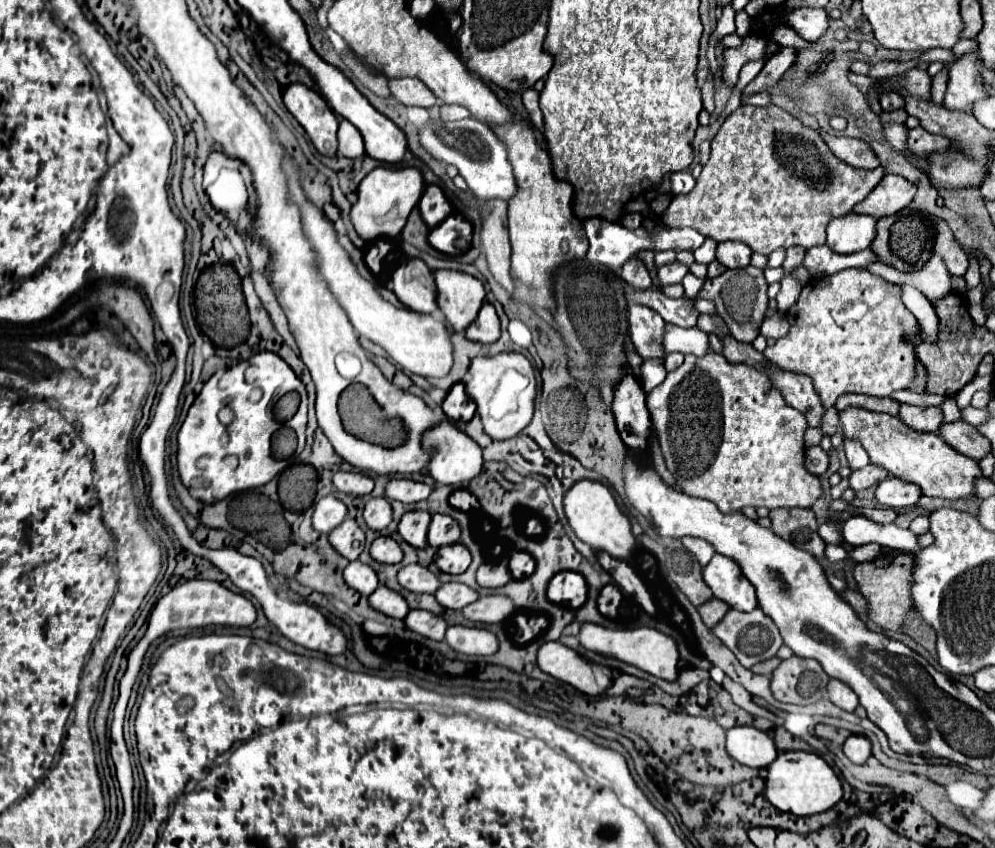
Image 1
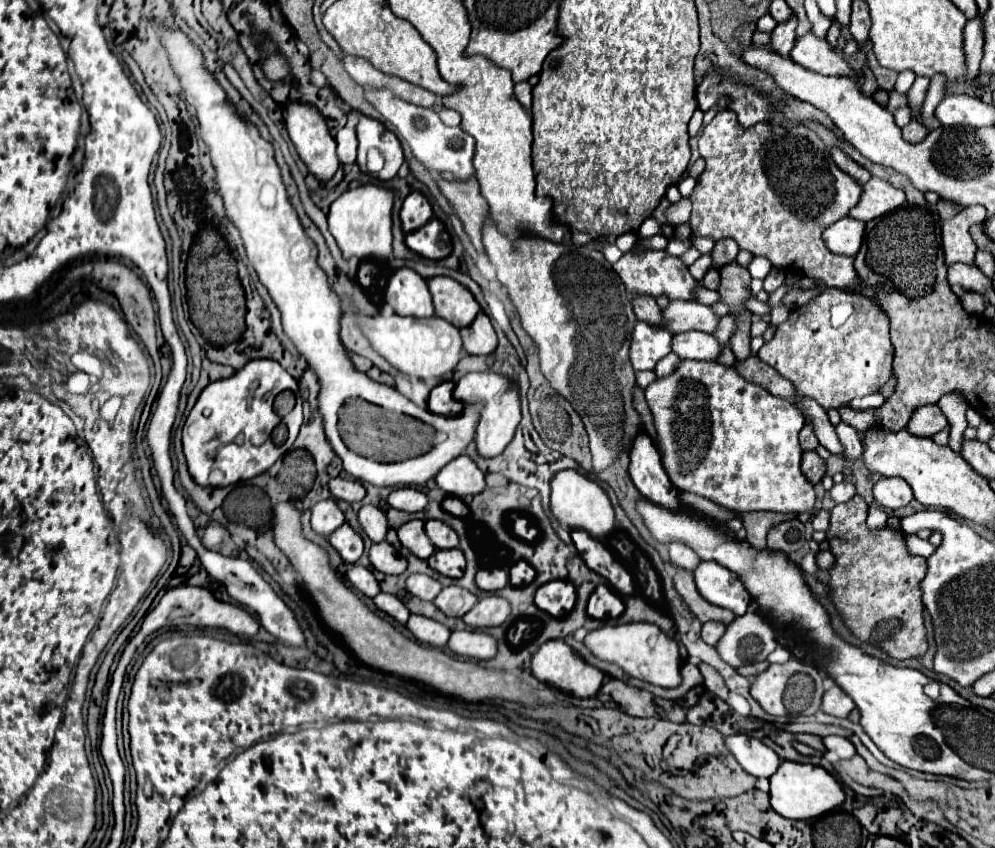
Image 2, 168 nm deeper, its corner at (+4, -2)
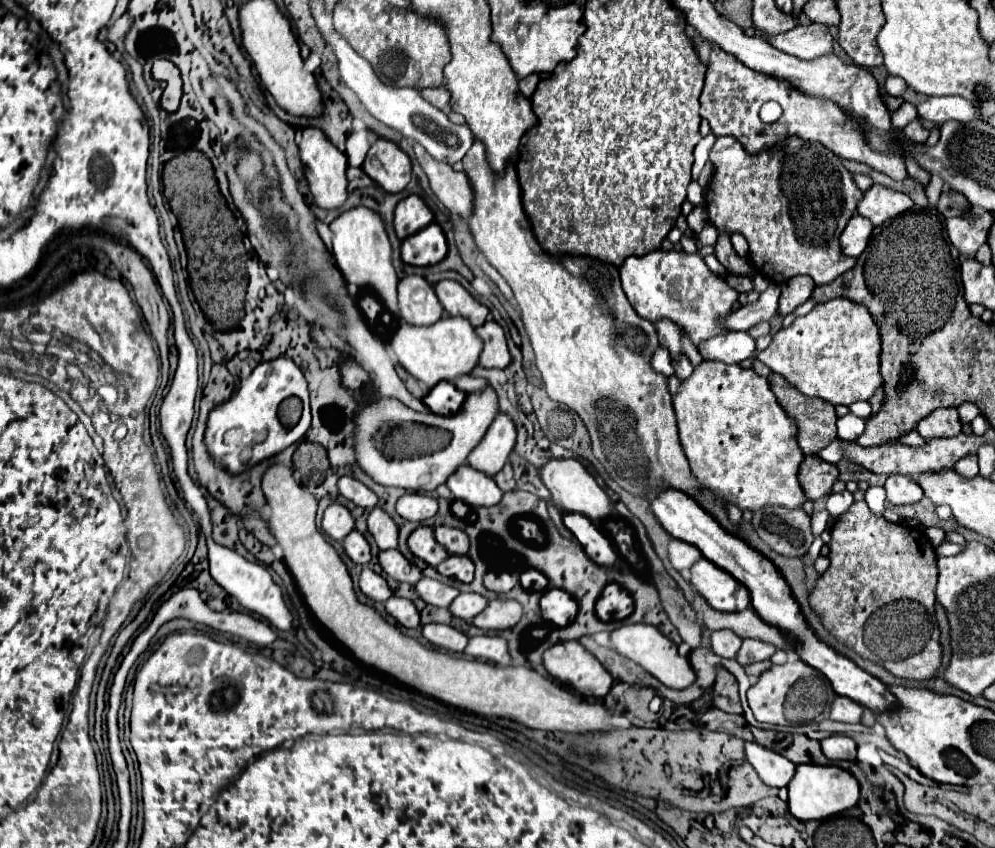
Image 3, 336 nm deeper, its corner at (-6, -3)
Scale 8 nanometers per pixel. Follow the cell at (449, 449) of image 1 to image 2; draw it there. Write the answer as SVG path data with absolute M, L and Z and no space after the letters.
M459 455L437 473L435 483L449 495L465 497L483 491L485 475L469 455Z

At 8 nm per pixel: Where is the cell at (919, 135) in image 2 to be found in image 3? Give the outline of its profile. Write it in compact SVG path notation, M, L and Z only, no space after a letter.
M919 120L909 122L909 124L903 128L903 132L905 132L905 136L907 136L909 140L913 140L913 142L917 142L917 144L923 144L923 142L927 140L927 136L929 136L929 130L925 130Z

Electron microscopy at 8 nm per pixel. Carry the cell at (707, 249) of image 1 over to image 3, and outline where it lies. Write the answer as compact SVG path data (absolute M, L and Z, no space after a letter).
M707 224L701 234L699 234L699 240L703 246L713 246L715 240L717 240L717 228L713 228L713 224Z

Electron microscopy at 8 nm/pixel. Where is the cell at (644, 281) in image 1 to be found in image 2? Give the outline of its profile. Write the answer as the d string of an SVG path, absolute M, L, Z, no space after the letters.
M639 295L639 299L633 299L633 311L637 315L637 319L651 323L651 325L661 325L661 309L655 303L655 299L651 299L651 295Z

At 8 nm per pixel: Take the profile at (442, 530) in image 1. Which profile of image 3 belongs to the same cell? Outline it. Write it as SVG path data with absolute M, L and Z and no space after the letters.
M435 526L435 540L449 552L449 554L467 554L469 550L469 538L463 530L449 528L449 526Z

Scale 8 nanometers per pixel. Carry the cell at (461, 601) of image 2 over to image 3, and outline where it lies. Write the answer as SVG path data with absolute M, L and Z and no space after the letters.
M459 594L449 610L453 616L465 620L465 622L471 622L479 612L483 612L483 608L487 606L487 600L481 596L481 594Z

